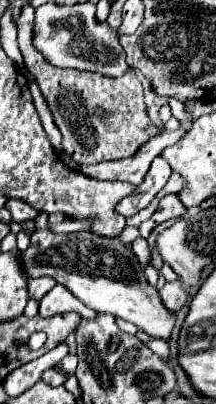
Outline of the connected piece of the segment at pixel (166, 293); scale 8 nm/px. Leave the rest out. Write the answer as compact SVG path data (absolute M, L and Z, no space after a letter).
M167 282L167 284L159 290L159 294L161 294L163 304L165 304L169 310L173 310L173 312L181 310L181 308L185 306L187 298L189 298L189 292L183 288L181 282Z

